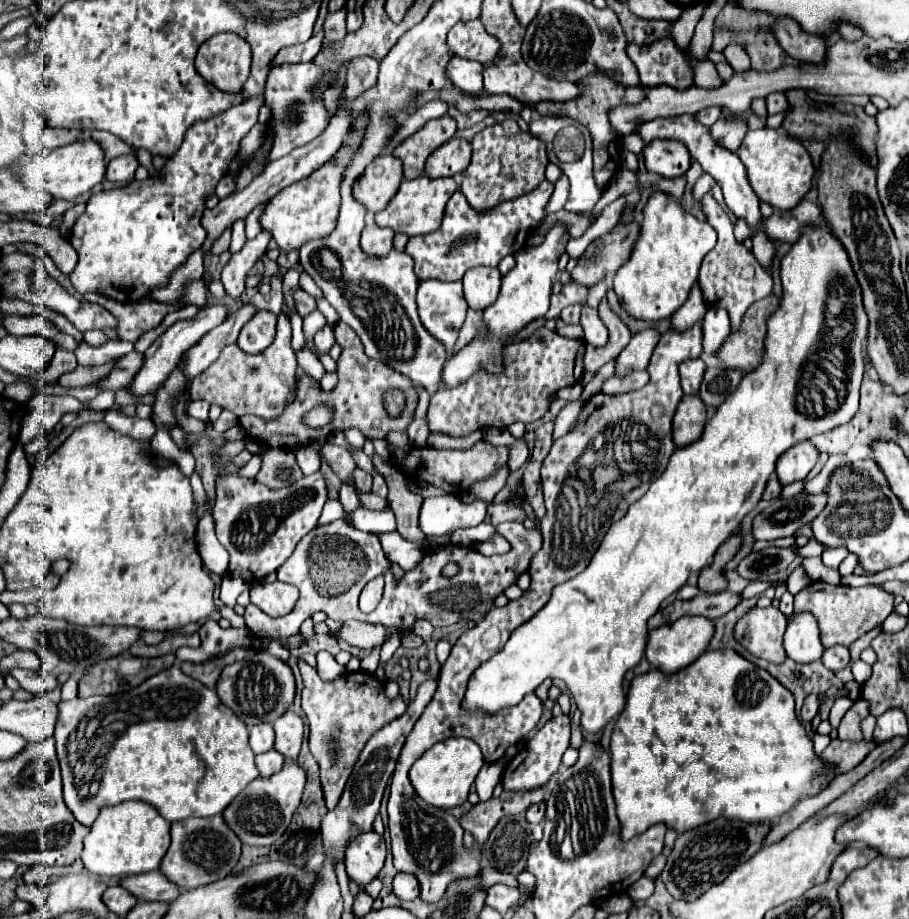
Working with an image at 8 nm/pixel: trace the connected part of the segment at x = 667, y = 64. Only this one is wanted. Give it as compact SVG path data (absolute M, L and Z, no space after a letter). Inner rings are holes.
M659 39L659 43L651 43L647 47L629 43L627 55L637 67L639 81L647 89L661 83L671 87L693 85L693 71L689 59L679 51L673 39Z

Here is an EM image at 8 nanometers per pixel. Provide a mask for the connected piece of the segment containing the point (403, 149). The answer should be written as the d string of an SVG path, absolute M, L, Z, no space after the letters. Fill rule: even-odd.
M445 115L439 119L427 121L417 133L407 137L393 149L393 155L403 161L403 175L405 179L415 179L423 175L423 167L427 157L447 143L457 131L457 123L453 117Z

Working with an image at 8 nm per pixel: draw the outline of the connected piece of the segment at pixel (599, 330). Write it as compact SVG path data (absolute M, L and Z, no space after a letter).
M583 305L581 311L581 327L585 329L585 341L593 347L605 347L609 341L607 335L607 327L603 325L603 321L597 315L597 309L591 309L587 305Z

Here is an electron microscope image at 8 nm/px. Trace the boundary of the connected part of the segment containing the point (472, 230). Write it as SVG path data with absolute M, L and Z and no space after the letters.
M543 181L535 191L513 199L499 203L485 215L471 209L471 205L465 201L461 191L455 191L455 195L449 199L443 215L443 223L439 231L433 231L431 235L417 235L409 237L409 243L405 247L405 253L409 253L415 259L415 275L423 279L439 279L439 281L461 281L463 273L471 267L485 265L485 267L497 267L497 263L505 255L513 255L519 251L519 229L521 233L521 247L525 245L527 237L535 229L535 225L541 221L545 213L545 205L549 203L549 197L553 193L553 185L549 181Z

